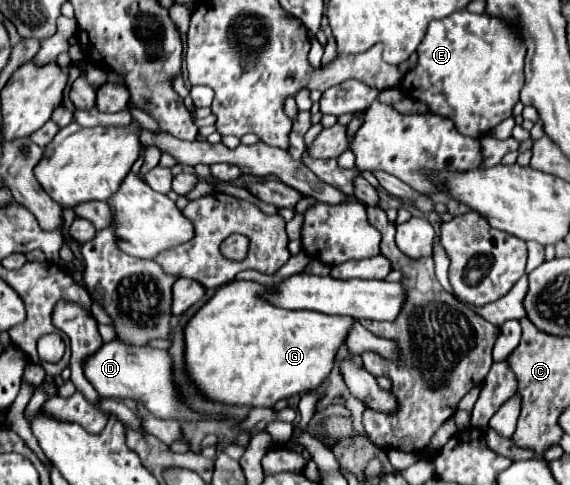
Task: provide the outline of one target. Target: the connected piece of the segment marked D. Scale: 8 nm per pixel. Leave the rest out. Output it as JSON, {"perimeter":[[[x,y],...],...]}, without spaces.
{"perimeter":[[[113,340],[103,344],[95,354],[91,354],[83,362],[83,374],[99,392],[101,398],[129,398],[141,400],[151,414],[157,418],[171,420],[197,420],[201,418],[197,412],[185,408],[185,404],[177,396],[177,388],[171,382],[171,358],[167,350],[155,350],[151,346],[133,346],[123,344],[121,340]]]}

